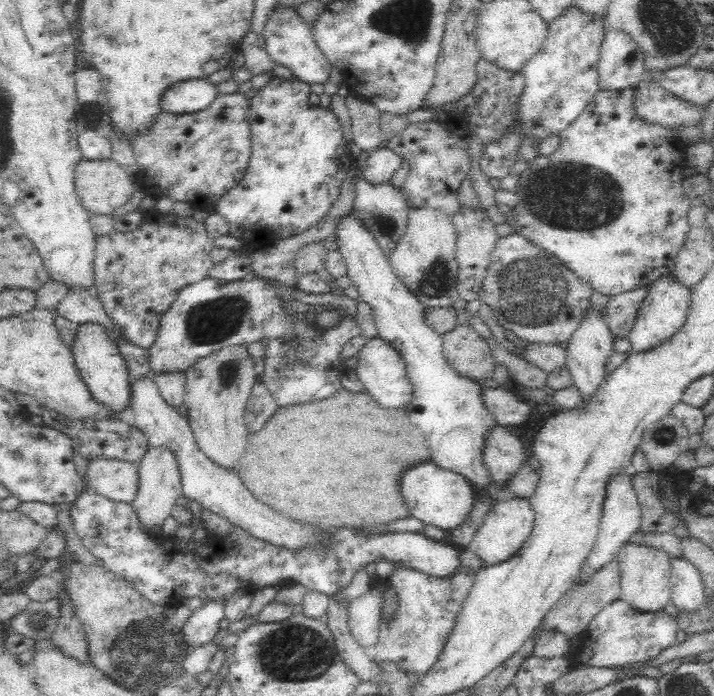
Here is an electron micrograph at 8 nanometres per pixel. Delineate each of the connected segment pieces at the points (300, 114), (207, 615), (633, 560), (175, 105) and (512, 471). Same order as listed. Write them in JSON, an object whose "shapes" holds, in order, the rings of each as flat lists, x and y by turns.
{"shapes":[[[272,76,266,86,256,90,253,97,249,100,250,106,247,112,248,123,250,123,250,139,251,141,251,155,249,163,242,180,238,181,238,184,234,185,228,192,225,192,216,203,215,212,223,216,227,222,229,228,229,234,241,240,243,244,247,244,249,250,260,250,260,248,270,246,276,240,282,240,282,238,288,238,294,236,294,234,300,234,308,228,318,224,328,211,340,194,341,184,344,182,347,171,352,168,354,164,354,158,350,155,347,146,348,142,344,138,342,133,342,126,338,123,338,119,334,114,334,111,328,107,321,107,313,105,309,100,310,96,310,84,296,78,284,79,283,77]],[[204,600,203,606,189,616,188,622,180,625,181,639,187,649,212,641,224,619,224,606,226,600]],[[626,543,614,562,620,571,621,599,640,612,660,612,671,600,670,556,656,548]],[[190,79,171,84,159,98,159,108,174,114,201,111,217,99,216,85,207,79]],[[496,424,486,434,484,464,499,487,509,484,526,462,529,451,510,426]]]}

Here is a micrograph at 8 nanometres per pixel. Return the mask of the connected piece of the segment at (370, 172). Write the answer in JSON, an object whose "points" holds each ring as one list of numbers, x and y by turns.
{"points":[[382,145,371,151,364,161,363,174,370,183,388,183,402,162,403,158,396,151]]}

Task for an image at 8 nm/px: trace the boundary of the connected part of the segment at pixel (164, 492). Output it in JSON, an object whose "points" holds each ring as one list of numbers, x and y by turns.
{"points":[[164,446,149,447,138,462,139,484,135,500,131,503,139,526,149,534,148,528,161,525,171,516,172,507,183,496,181,473,174,453]]}

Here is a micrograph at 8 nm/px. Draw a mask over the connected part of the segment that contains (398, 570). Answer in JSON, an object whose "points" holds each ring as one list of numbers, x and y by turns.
{"points":[[396,563,389,580,396,591,398,608,390,618,381,620,379,624,373,658,375,664,389,660,404,671,410,670,420,677,426,674,434,666,450,632,454,630,476,575,477,571,472,568,458,567,451,577,436,577]]}

